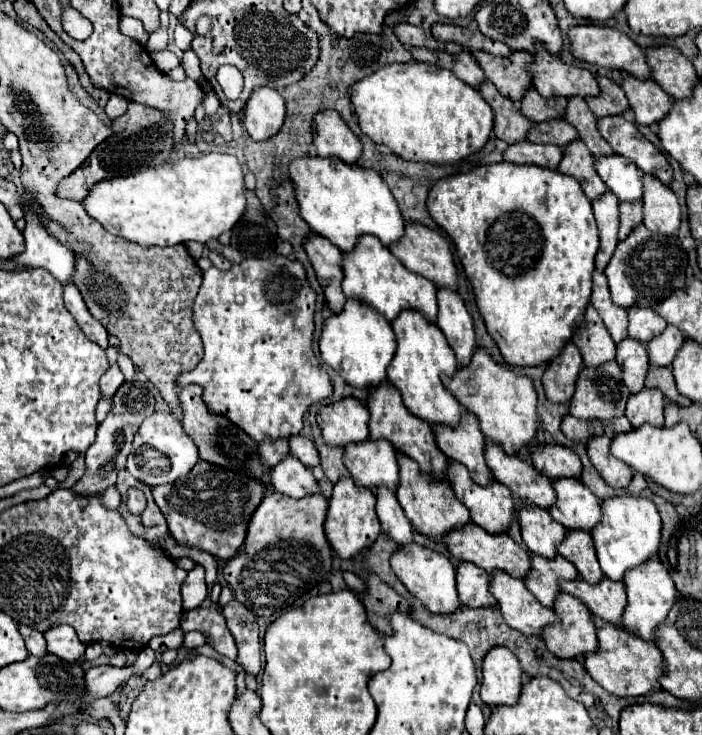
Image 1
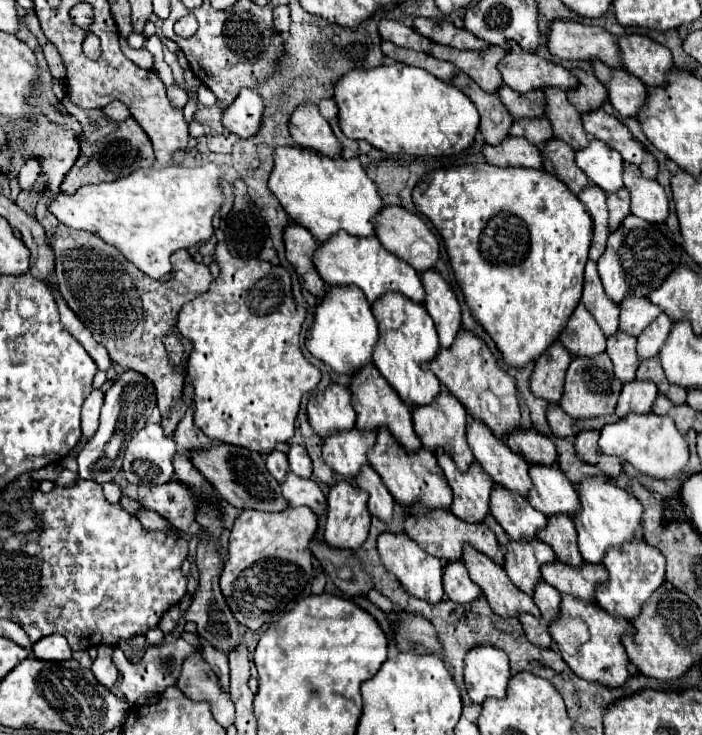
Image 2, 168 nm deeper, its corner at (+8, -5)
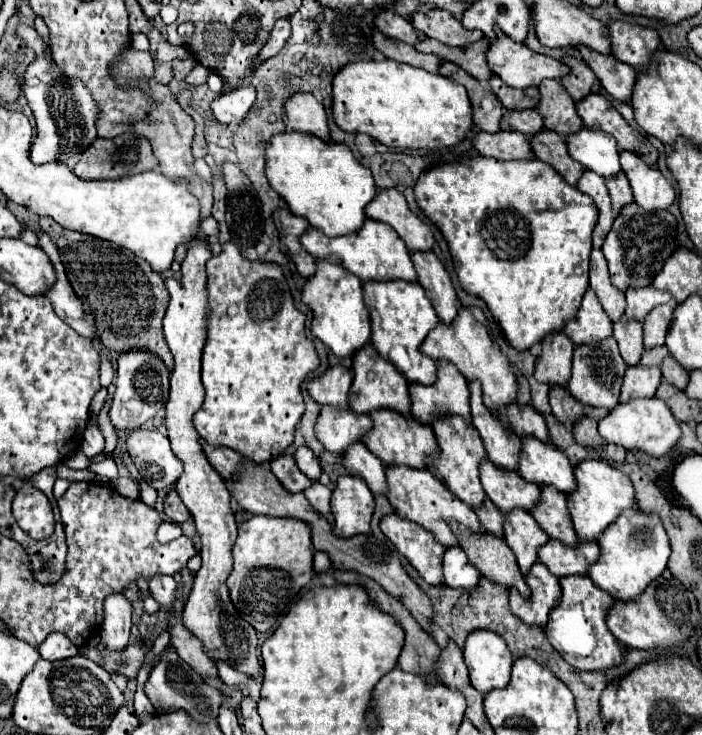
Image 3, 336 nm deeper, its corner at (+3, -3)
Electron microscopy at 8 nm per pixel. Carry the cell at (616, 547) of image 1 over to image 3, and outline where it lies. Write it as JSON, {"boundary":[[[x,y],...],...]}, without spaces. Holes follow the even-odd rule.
{"boundary":[[[585,460],[577,464],[575,480],[577,490],[571,496],[567,496],[567,506],[571,512],[573,528],[583,542],[595,542],[597,536],[601,536],[601,532],[605,532],[605,528],[613,520],[617,520],[617,516],[621,516],[621,512],[637,508],[633,482],[619,468],[611,466],[605,460]]]}

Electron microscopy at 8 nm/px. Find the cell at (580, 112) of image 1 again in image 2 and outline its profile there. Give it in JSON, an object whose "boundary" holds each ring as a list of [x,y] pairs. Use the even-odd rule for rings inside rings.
{"boundary":[[[546,88],[546,118],[552,122],[554,138],[564,140],[574,150],[590,144],[588,134],[582,128],[578,110],[568,102],[566,92],[562,88]]]}

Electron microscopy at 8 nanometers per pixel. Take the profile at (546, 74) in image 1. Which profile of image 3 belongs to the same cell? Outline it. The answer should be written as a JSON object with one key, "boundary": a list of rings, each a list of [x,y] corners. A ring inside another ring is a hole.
{"boundary":[[[497,32],[497,40],[491,42],[491,46],[487,50],[487,64],[511,88],[539,86],[547,78],[563,78],[563,76],[567,76],[571,72],[569,66],[565,66],[563,62],[559,62],[559,60],[555,60],[551,56],[545,56],[545,54],[537,54],[537,52],[529,50],[525,44],[513,42],[503,32]]]}

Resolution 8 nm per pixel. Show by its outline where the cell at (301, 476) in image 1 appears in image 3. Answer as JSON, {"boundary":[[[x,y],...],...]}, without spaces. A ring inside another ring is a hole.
{"boundary":[[[313,482],[313,486],[305,488],[305,498],[309,500],[309,504],[319,512],[323,514],[329,522],[333,522],[333,514],[331,514],[331,508],[329,508],[329,502],[331,502],[331,490],[327,486],[323,486],[321,482]]]}

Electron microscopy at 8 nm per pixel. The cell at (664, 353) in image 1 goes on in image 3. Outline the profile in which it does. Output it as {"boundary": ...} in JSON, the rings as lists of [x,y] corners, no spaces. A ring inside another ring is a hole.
{"boundary":[[[671,300],[671,304],[661,304],[659,308],[653,308],[653,312],[649,312],[649,316],[643,320],[645,350],[665,344],[665,336],[673,320],[673,310],[675,310],[675,302]]]}

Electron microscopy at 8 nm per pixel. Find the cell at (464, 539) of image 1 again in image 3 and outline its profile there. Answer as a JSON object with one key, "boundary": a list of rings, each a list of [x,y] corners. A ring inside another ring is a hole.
{"boundary":[[[405,466],[387,468],[387,482],[389,482],[389,496],[387,498],[393,504],[393,508],[397,510],[397,514],[401,518],[407,518],[407,520],[423,526],[425,530],[433,532],[435,540],[439,544],[443,544],[445,548],[457,546],[457,538],[453,536],[447,520],[457,520],[459,524],[465,524],[475,534],[481,532],[481,524],[479,524],[479,518],[473,512],[473,508],[469,508],[459,498],[455,498],[447,490],[447,486],[443,486],[429,470],[411,470]]]}

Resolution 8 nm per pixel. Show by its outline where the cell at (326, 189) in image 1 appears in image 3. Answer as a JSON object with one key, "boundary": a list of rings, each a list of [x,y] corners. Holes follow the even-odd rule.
{"boundary":[[[285,132],[271,138],[265,174],[271,188],[289,204],[291,212],[309,220],[309,224],[327,236],[353,234],[365,222],[365,208],[377,196],[375,180],[345,144],[325,144],[313,134]]]}

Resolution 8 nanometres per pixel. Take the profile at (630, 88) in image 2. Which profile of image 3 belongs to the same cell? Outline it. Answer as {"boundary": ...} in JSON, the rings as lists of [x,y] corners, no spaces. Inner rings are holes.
{"boundary":[[[579,46],[579,52],[583,60],[589,64],[589,68],[597,74],[601,86],[607,90],[609,96],[613,96],[617,102],[629,102],[631,100],[631,90],[637,80],[637,72],[629,66],[619,62],[613,56],[599,54],[591,48]]]}

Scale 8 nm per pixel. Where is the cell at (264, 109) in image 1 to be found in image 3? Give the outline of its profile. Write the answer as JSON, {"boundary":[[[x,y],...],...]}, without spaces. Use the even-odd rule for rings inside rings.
{"boundary":[[[241,86],[237,90],[231,92],[223,92],[213,104],[211,110],[215,114],[215,118],[221,124],[227,126],[239,126],[241,120],[245,120],[247,112],[253,108],[255,104],[255,88],[253,86]]]}

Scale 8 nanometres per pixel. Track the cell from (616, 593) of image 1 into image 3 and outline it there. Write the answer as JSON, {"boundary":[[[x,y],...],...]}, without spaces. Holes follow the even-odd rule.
{"boundary":[[[549,540],[539,548],[539,562],[549,568],[557,578],[563,576],[587,576],[591,564],[599,560],[599,544],[597,542],[579,542],[575,548],[567,548],[557,540]]]}

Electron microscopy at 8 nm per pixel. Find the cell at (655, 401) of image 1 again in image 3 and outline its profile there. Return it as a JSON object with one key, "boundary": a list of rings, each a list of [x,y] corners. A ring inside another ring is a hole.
{"boundary":[[[629,366],[625,372],[623,388],[621,388],[621,402],[629,402],[635,398],[653,398],[659,384],[661,384],[659,368]]]}

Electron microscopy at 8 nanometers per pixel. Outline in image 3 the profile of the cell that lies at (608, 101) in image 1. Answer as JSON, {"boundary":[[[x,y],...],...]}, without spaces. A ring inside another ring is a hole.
{"boundary":[[[567,56],[567,58],[563,58],[563,62],[571,68],[571,74],[565,76],[565,78],[561,78],[561,82],[563,82],[565,90],[569,92],[569,96],[575,102],[579,102],[579,100],[583,100],[585,96],[591,94],[591,88],[595,84],[599,84],[597,76],[593,74],[593,70],[583,60]]]}

